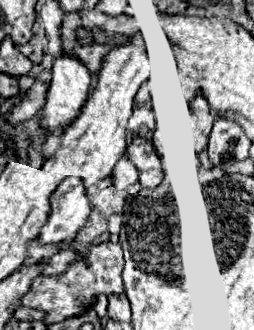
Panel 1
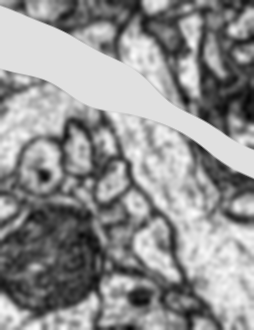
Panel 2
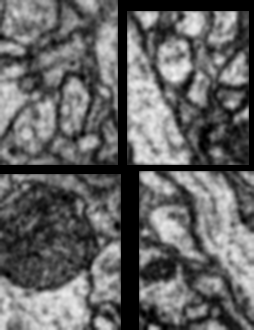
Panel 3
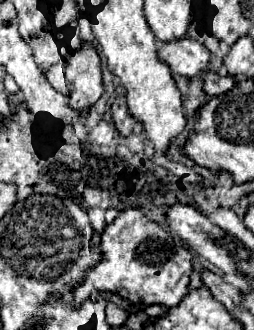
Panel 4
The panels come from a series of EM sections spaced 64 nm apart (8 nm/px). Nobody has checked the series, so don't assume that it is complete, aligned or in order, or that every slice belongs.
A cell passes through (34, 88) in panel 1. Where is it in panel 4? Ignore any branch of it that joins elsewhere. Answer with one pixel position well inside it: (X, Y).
(189, 57)

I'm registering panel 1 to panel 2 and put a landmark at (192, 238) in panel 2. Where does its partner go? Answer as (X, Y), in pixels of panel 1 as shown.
(26, 204)

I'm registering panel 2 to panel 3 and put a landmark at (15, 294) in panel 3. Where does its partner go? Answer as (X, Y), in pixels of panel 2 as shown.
(21, 316)

